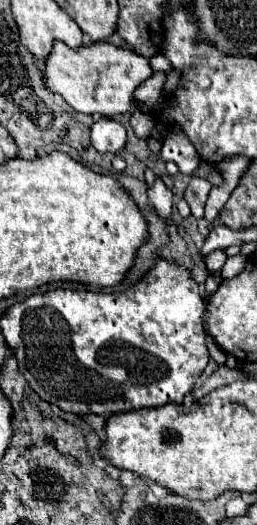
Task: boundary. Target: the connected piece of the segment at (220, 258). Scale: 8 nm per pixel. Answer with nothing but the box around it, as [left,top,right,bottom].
[205,251,225,275]

